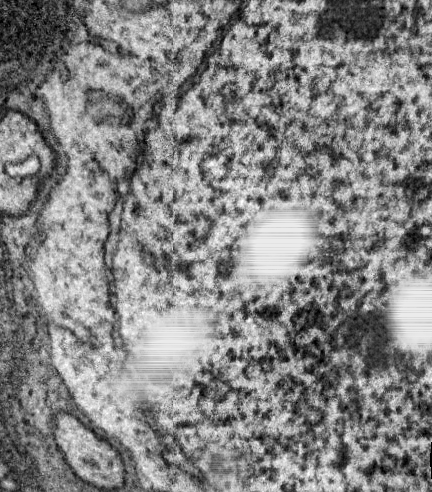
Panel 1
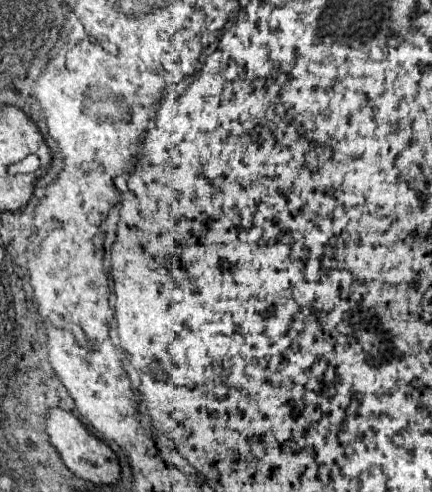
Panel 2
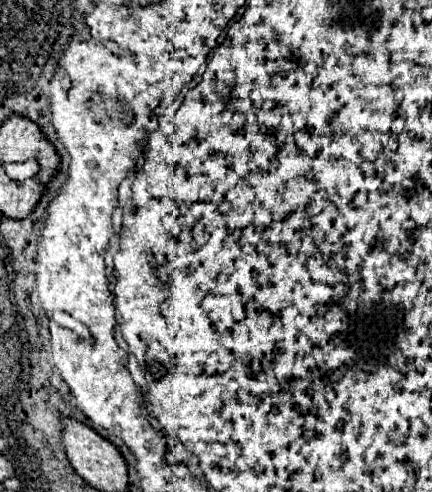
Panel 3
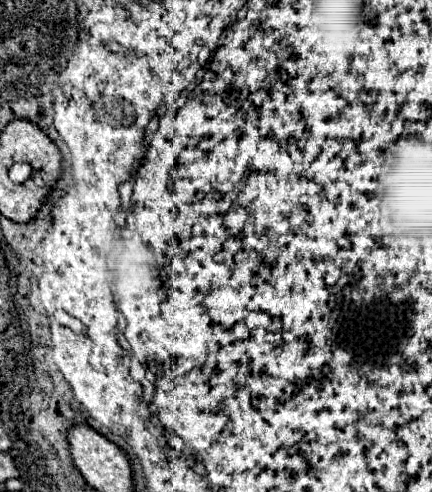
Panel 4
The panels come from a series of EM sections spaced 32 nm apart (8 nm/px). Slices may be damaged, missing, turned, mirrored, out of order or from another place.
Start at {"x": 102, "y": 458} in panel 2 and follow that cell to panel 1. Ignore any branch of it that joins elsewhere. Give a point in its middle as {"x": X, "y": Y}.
{"x": 93, "y": 460}

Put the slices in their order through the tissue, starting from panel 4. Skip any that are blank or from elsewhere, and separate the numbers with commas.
4, 3, 1, 2

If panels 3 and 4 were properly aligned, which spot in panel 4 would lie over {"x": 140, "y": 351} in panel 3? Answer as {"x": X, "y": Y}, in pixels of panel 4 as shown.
{"x": 140, "y": 351}

